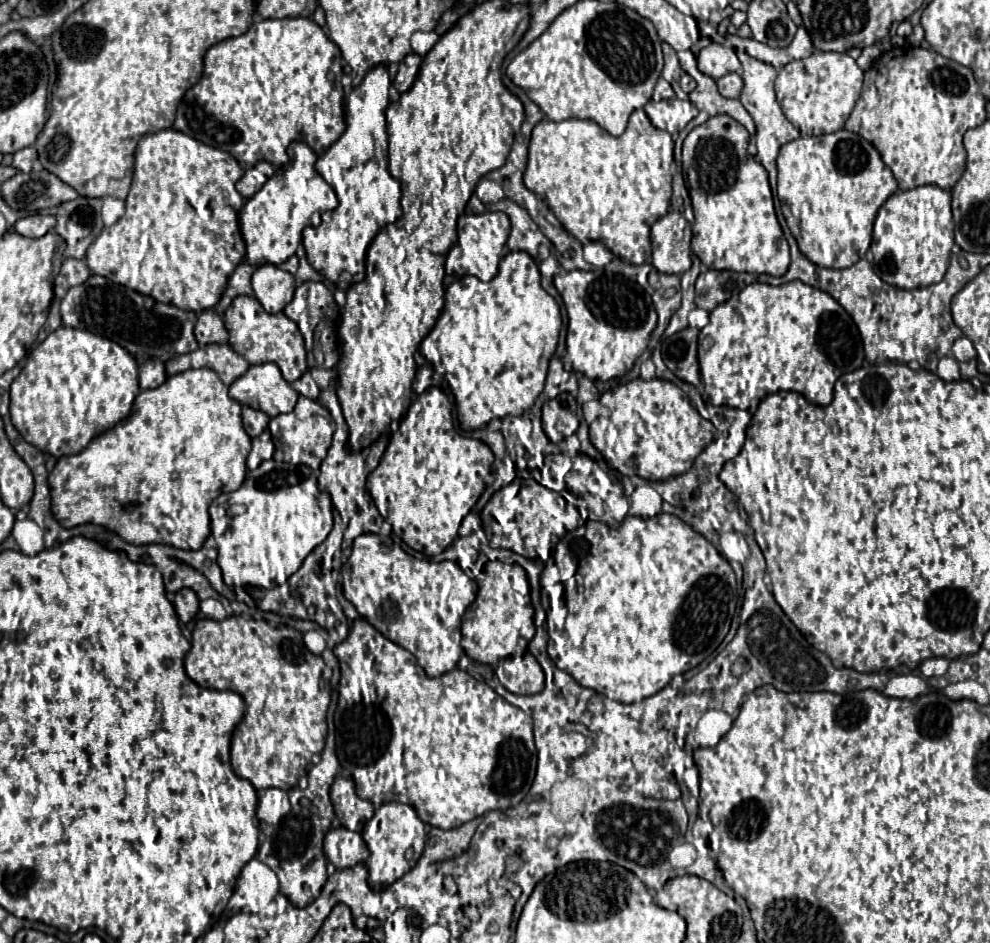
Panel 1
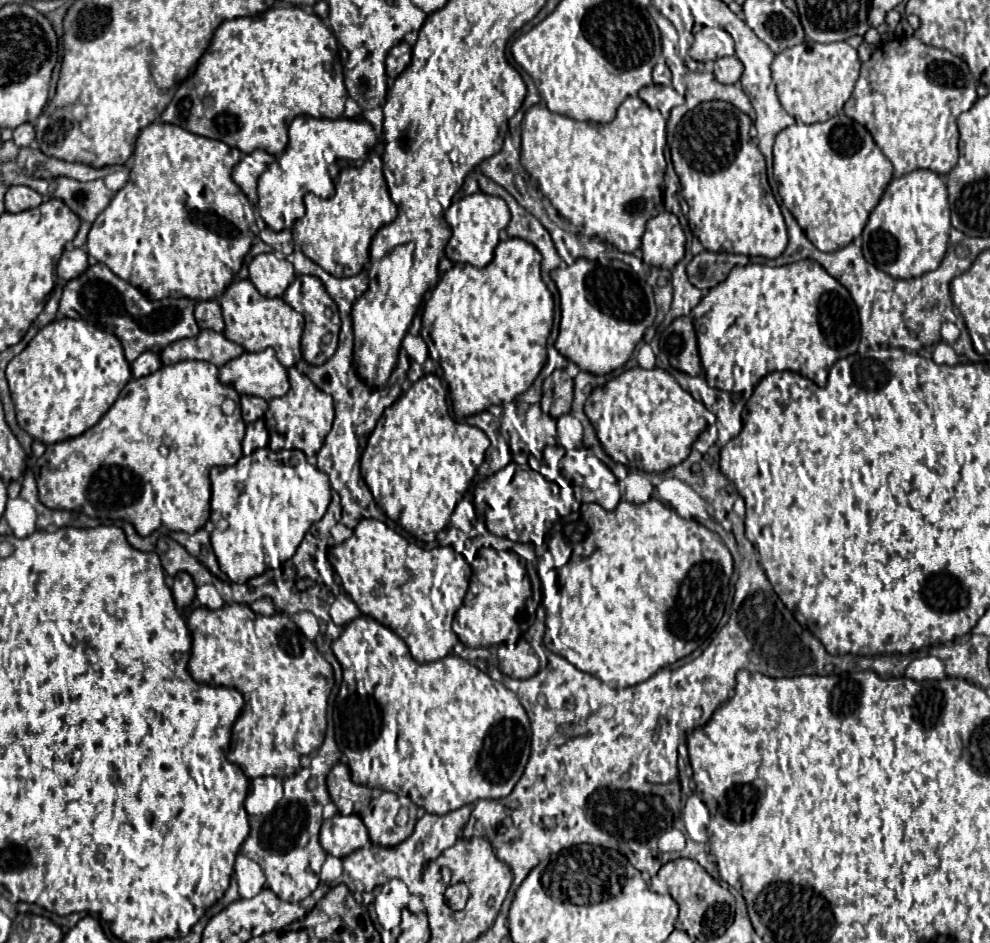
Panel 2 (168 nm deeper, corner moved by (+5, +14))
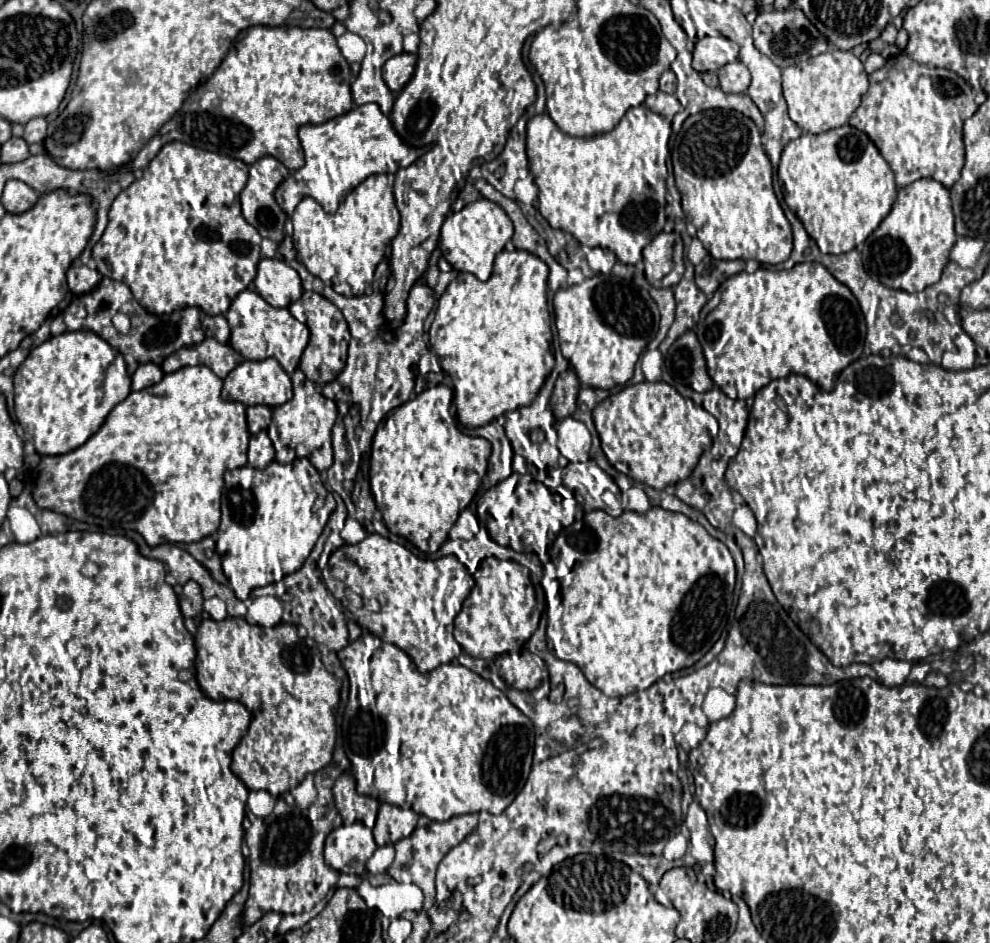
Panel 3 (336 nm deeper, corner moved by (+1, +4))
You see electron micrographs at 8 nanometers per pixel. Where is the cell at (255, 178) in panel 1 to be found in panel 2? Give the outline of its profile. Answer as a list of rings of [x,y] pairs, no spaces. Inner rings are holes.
[[[254,150],[252,154],[244,154],[242,160],[236,164],[232,178],[234,182],[244,190],[244,194],[250,200],[256,200],[256,182],[258,176],[268,168],[268,164],[274,160],[272,154],[264,150]]]

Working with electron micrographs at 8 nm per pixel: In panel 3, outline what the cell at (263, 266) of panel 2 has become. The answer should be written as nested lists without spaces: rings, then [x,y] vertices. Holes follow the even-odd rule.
[[[262,258],[258,262],[258,274],[256,274],[256,292],[270,304],[276,308],[288,308],[292,302],[296,302],[302,296],[302,282],[298,272],[292,266],[286,266],[282,260],[278,258]]]

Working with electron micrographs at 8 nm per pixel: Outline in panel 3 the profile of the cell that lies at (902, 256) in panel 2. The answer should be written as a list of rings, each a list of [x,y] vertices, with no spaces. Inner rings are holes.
[[[920,178],[900,188],[890,214],[864,242],[862,262],[866,272],[872,278],[876,276],[884,286],[906,292],[920,292],[938,282],[956,242],[954,221],[950,194],[940,182]]]

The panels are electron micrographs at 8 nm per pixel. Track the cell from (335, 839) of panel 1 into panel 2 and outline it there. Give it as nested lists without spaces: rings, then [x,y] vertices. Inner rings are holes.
[[[336,814],[330,820],[324,820],[320,830],[320,844],[322,848],[338,858],[352,854],[358,848],[364,848],[370,842],[368,830],[360,816],[342,816]]]

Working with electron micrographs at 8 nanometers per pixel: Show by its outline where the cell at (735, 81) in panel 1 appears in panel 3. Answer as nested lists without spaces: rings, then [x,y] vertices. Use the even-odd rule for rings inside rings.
[[[732,62],[728,66],[722,66],[718,70],[718,78],[720,78],[720,88],[724,92],[730,94],[738,94],[738,92],[746,92],[750,86],[750,72],[742,62]]]

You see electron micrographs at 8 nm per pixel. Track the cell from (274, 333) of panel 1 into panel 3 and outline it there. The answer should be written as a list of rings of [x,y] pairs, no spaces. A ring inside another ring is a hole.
[[[244,290],[230,304],[226,318],[232,328],[230,346],[240,352],[246,360],[276,358],[288,374],[298,368],[300,356],[308,344],[308,326],[298,322],[286,308],[274,308],[258,292]]]

